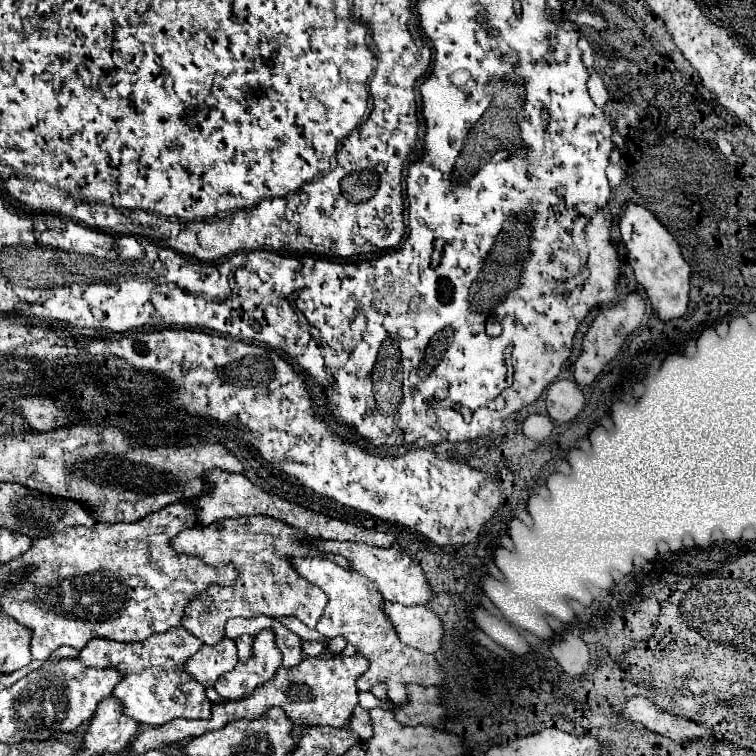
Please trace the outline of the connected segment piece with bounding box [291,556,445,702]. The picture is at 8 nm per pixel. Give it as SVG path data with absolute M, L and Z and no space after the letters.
M321 556L291 558L291 566L295 568L295 572L299 576L303 576L303 580L317 584L329 598L325 612L317 622L317 632L323 636L329 636L329 638L343 636L347 640L347 644L355 646L359 656L367 656L369 668L355 682L355 686L361 692L367 692L373 684L377 684L381 680L387 680L389 698L395 702L403 702L403 700L407 700L405 684L413 682L419 686L435 686L445 680L443 672L437 670L435 658L431 654L423 654L415 648L409 648L399 640L391 620L385 616L383 608L379 606L383 602L381 594L373 588L373 584L365 576L359 576L353 570L345 570L339 564L335 564L327 558L321 558Z

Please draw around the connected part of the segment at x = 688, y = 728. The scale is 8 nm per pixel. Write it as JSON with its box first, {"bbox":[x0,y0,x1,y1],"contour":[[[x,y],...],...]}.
{"bbox":[621,696,711,742],"contour":[[[643,696],[627,700],[627,704],[621,710],[621,714],[625,718],[629,718],[629,720],[635,720],[635,722],[643,724],[651,732],[663,734],[663,736],[679,740],[679,742],[689,740],[689,738],[711,736],[711,728],[707,724],[697,724],[693,720],[663,712],[651,700],[647,700]]]}

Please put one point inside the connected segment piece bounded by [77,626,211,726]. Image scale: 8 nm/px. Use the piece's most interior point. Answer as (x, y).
(154, 690)

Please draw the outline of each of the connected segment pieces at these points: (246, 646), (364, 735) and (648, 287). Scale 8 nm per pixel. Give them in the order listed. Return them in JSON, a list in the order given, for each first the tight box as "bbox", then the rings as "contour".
[{"bbox":[235,636,251,660],"contour":[[[241,636],[235,640],[237,650],[239,650],[239,660],[247,660],[247,656],[251,656],[251,636]]]},{"bbox":[347,706,373,740],"contour":[[[357,706],[355,712],[353,712],[353,716],[351,716],[351,720],[349,720],[349,724],[347,724],[347,728],[353,730],[353,732],[357,732],[361,740],[367,740],[373,734],[367,710],[363,710],[361,706]]]},{"bbox":[619,204,691,322],"contour":[[[625,204],[619,220],[619,228],[621,228],[623,242],[627,246],[629,264],[633,266],[635,278],[643,286],[655,314],[663,322],[681,318],[687,312],[687,304],[689,304],[689,278],[691,278],[689,272],[691,270],[685,264],[675,238],[649,210],[637,204]]]}]

